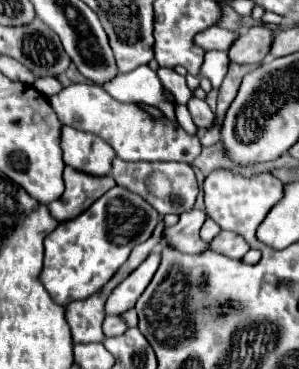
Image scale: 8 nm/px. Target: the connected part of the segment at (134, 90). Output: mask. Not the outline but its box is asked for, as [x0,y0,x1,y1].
[104,65,174,120]

